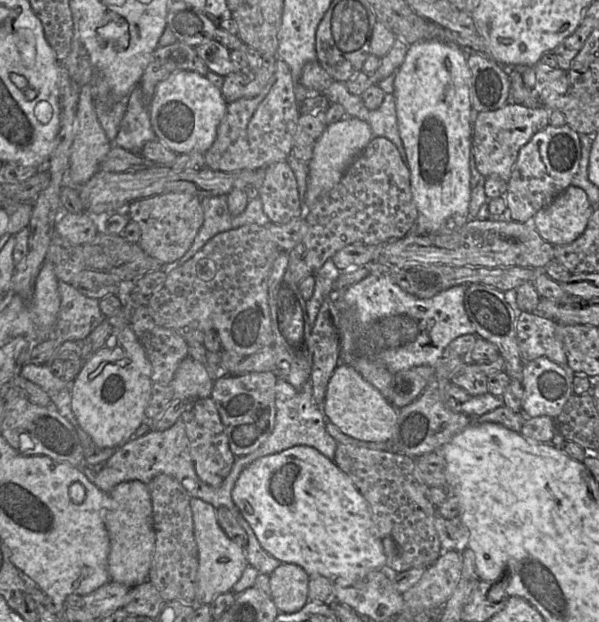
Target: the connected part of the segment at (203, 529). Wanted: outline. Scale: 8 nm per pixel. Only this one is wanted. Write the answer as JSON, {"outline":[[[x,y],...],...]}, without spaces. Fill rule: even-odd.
{"outline":[[[191,497],[190,508],[198,548],[196,603],[197,605],[211,605],[217,596],[232,590],[241,578],[248,562],[241,547],[229,539],[220,527],[214,506],[199,498]]]}

